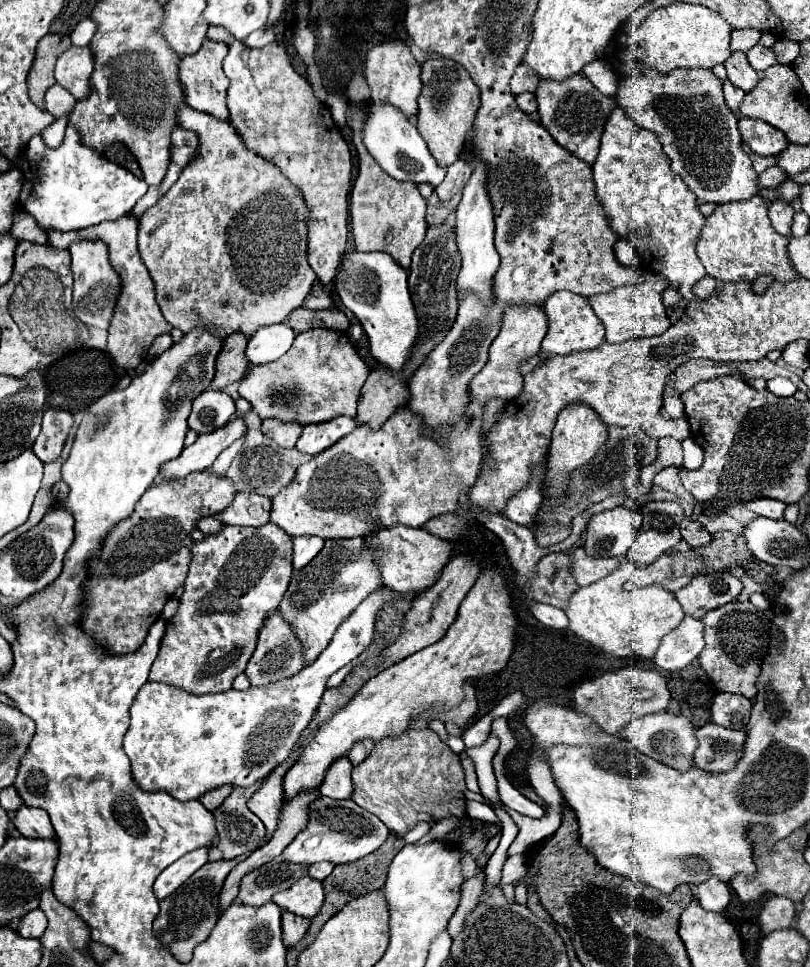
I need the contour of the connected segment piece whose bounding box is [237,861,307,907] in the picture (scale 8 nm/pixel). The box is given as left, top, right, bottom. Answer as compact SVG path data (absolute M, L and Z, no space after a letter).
M271 861L263 867L251 871L251 875L243 877L237 901L251 905L251 907L265 905L267 901L271 901L271 897L275 893L285 891L287 887L291 887L297 879L301 879L305 875L307 875L305 865Z

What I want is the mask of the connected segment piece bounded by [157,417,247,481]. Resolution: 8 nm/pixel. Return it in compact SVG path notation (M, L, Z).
M241 417L231 419L225 427L209 435L199 435L193 445L185 447L177 459L173 459L171 463L167 463L167 467L163 467L157 481L169 477L181 479L193 471L209 469L221 451L225 451L233 441L243 439L245 435L247 435L247 423Z

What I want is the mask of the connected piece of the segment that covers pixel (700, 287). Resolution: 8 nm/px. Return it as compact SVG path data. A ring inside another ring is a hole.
M705 275L705 277L695 285L695 295L697 295L697 299L707 299L707 297L711 297L713 291L715 291L715 287L717 287L717 281L715 281L713 277Z

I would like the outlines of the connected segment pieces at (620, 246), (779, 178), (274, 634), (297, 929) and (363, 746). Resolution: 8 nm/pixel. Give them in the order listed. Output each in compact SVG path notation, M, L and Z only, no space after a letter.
M617 239L615 243L615 257L623 263L623 265L629 265L633 269L637 269L641 265L641 259L635 251L635 247L631 247L625 239Z
M769 167L767 171L763 171L761 175L759 175L759 183L761 183L761 187L763 189L777 189L783 181L787 181L789 179L789 175L787 175L787 171L785 169L781 169L781 167Z
M271 611L265 617L263 627L259 629L257 647L255 647L255 653L253 653L251 661L245 667L245 675L249 677L253 687L265 687L269 683L277 683L281 679L297 675L303 667L305 667L305 659L303 659L303 645L301 645L301 641L293 633L291 625L283 619L281 611Z
M283 911L283 917L281 917L281 929L283 929L283 943L287 949L295 947L307 933L309 929L309 919L303 919L303 917L297 917L297 915L291 915L289 911Z
M367 739L367 741L363 741L363 743L357 743L351 751L349 751L349 761L353 763L353 767L357 767L359 763L363 763L365 759L367 759L367 755L373 751L373 743Z

